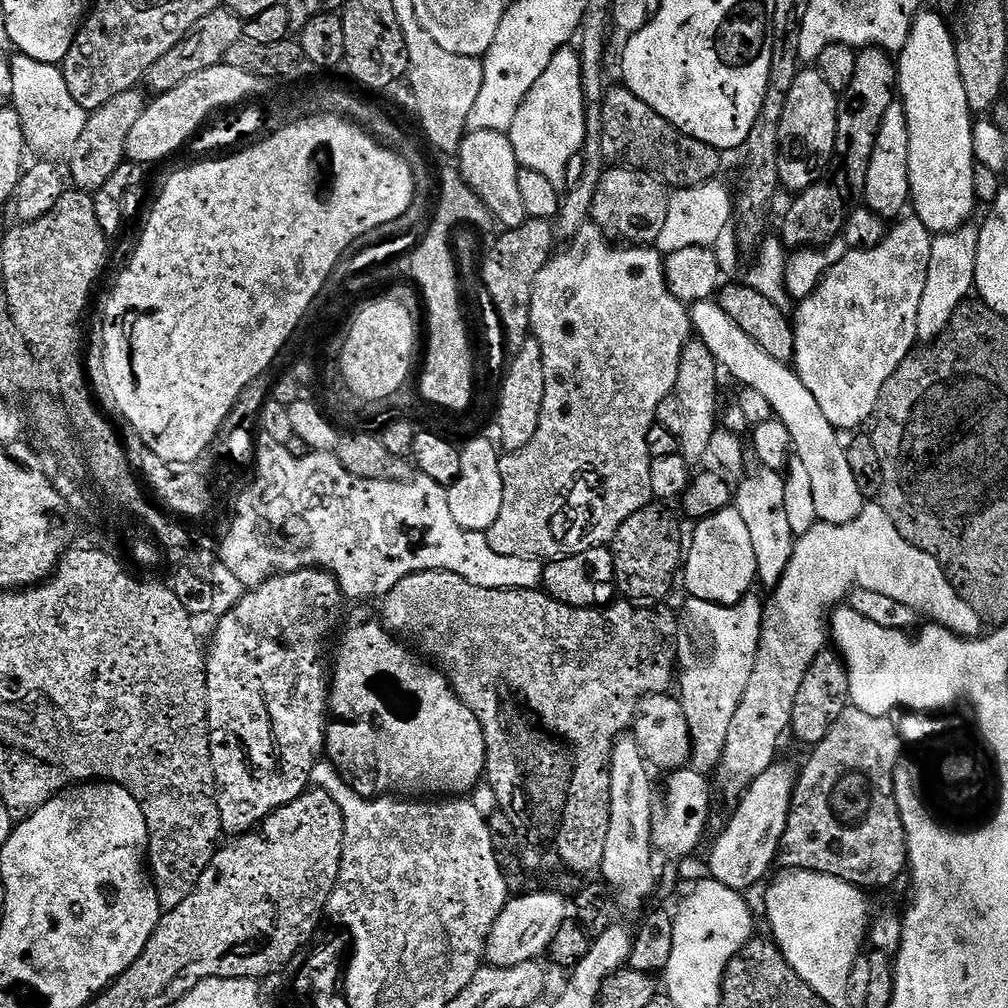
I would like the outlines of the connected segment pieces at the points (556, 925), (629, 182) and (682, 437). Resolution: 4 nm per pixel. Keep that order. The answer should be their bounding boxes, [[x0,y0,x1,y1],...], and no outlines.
[[486,892,570,967],[591,166,669,246],[675,338,718,466]]

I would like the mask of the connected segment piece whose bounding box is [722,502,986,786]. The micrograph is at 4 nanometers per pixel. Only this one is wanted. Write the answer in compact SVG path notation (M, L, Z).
M878 502L865 503L861 513L853 521L845 525L830 525L818 522L806 534L796 536L792 545L792 557L782 574L782 578L771 589L770 598L764 604L764 621L761 626L761 640L754 662L753 674L746 685L738 710L731 719L730 730L727 731L725 750L722 759L722 771L740 786L751 784L758 774L777 763L776 747L792 726L792 707L798 694L798 686L802 686L802 678L806 670L810 670L810 662L825 651L830 640L829 616L833 608L847 601L853 588L874 590L878 594L886 594L886 598L894 598L894 602L902 602L902 606L910 606L917 613L928 615L929 621L938 623L957 634L980 634L985 631L985 621L958 594L958 590L948 580L944 567L930 554L913 548L906 538L894 526L890 514Z

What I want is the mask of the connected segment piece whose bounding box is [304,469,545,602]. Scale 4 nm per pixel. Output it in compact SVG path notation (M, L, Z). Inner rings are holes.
M342 469L342 474L348 473L348 478L354 478L353 480L346 480L348 488L344 492L344 516L336 514L336 516L328 516L326 520L332 520L328 522L328 532L318 532L318 548L316 548L316 532L314 528L310 526L310 520L304 520L304 568L323 568L325 572L328 572L336 579L340 592L345 598L352 602L372 602L375 598L383 598L391 588L398 586L398 582L402 582L402 578L406 578L410 574L418 574L419 572L425 572L426 570L446 570L447 572L453 572L458 574L462 578L466 578L466 582L474 582L474 586L486 586L487 588L534 588L539 589L544 579L545 565L541 563L539 559L529 558L526 556L503 556L502 554L494 554L494 550L490 550L490 542L487 535L482 532L468 532L462 526L458 526L458 522L454 522L454 514L450 510L450 498L448 497L448 488L445 485L434 482L434 478L429 476L421 476L419 474L413 475L407 480L367 480L366 478L358 478L354 474L350 474L347 470ZM340 520L356 520L356 526L354 530L346 532L346 528L342 526L334 526L332 524L344 524Z

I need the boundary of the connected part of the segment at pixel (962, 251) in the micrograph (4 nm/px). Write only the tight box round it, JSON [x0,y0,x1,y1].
[917,226,980,342]

